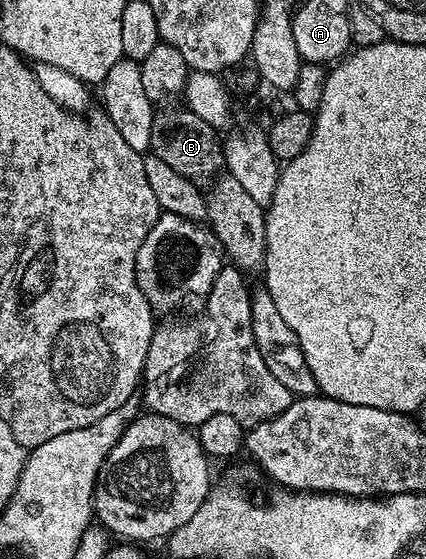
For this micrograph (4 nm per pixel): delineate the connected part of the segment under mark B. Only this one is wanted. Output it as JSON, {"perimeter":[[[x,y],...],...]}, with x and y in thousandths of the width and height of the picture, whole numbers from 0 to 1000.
{"perimeter":[[[441,193],[394,195],[387,202],[376,199],[366,202],[357,222],[352,274],[354,279],[380,284],[390,299],[418,306],[418,313],[446,320],[446,327],[479,335],[500,320],[514,318],[528,301],[526,261],[519,247],[507,247],[507,242],[512,242],[509,233],[493,220],[477,218]]]}

